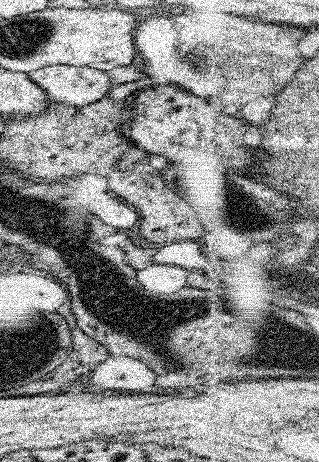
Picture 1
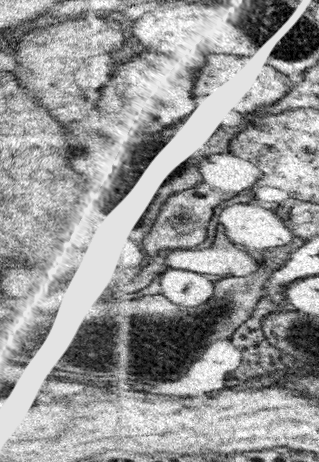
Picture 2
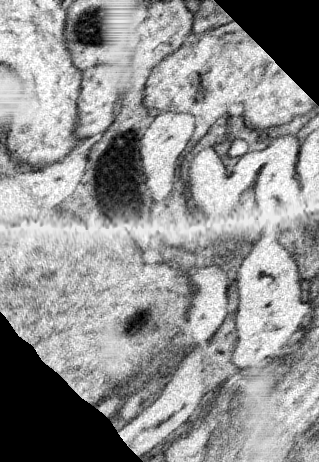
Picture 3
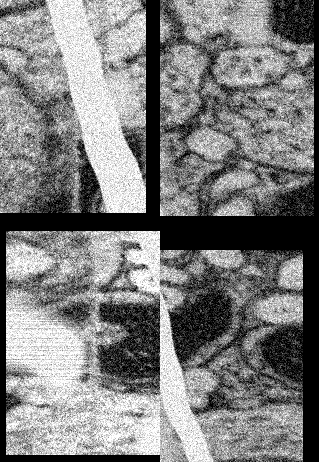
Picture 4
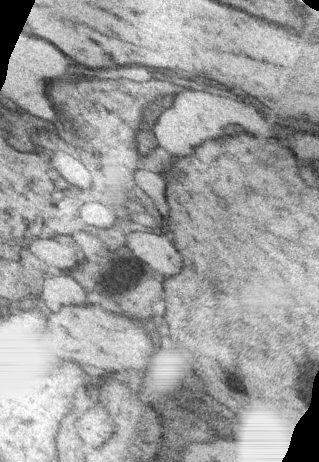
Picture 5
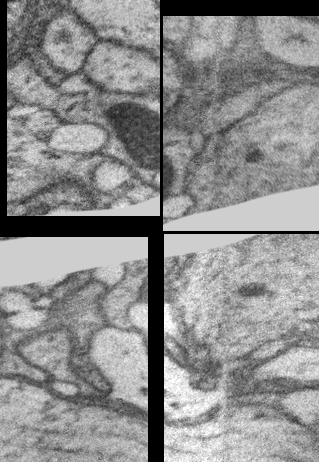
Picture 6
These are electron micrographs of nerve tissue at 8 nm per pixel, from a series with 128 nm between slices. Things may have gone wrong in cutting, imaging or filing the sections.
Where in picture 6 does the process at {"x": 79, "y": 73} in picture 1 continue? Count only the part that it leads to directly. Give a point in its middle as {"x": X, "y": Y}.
{"x": 118, "y": 69}

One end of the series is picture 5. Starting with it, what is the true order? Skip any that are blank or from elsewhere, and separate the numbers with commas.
5, 6, 3, 2, 4, 1

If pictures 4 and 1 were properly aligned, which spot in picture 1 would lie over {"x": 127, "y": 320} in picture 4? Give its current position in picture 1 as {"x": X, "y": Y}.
{"x": 182, "y": 322}

